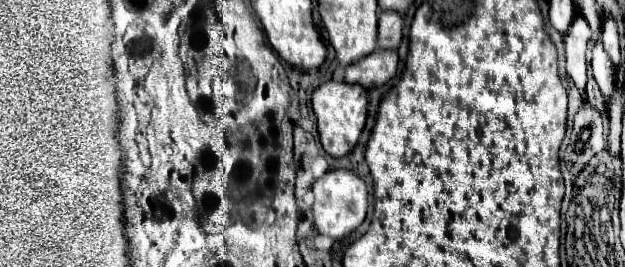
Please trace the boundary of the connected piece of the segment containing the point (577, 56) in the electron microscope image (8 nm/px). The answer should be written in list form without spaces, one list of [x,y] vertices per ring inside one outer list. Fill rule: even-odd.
[[[582,16],[574,18],[574,26],[570,26],[570,34],[564,38],[566,46],[566,70],[572,82],[580,92],[586,88],[588,80],[588,62],[586,62],[586,50],[588,50],[588,40],[592,38],[590,26]]]

